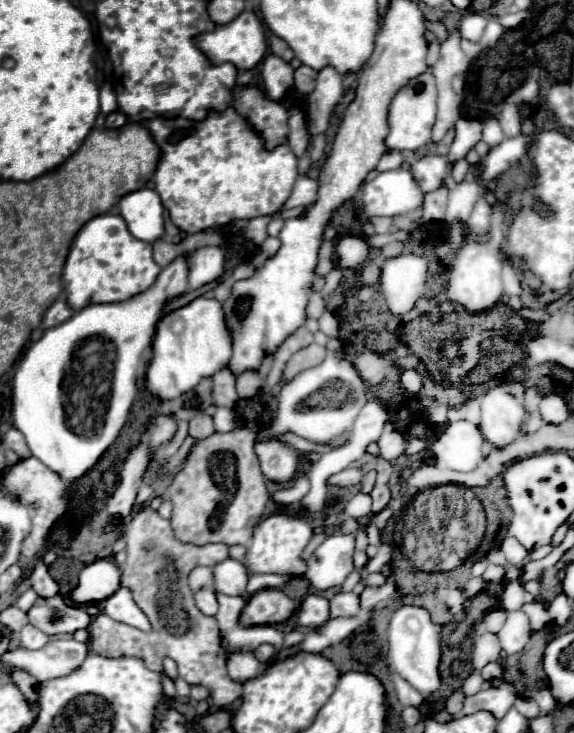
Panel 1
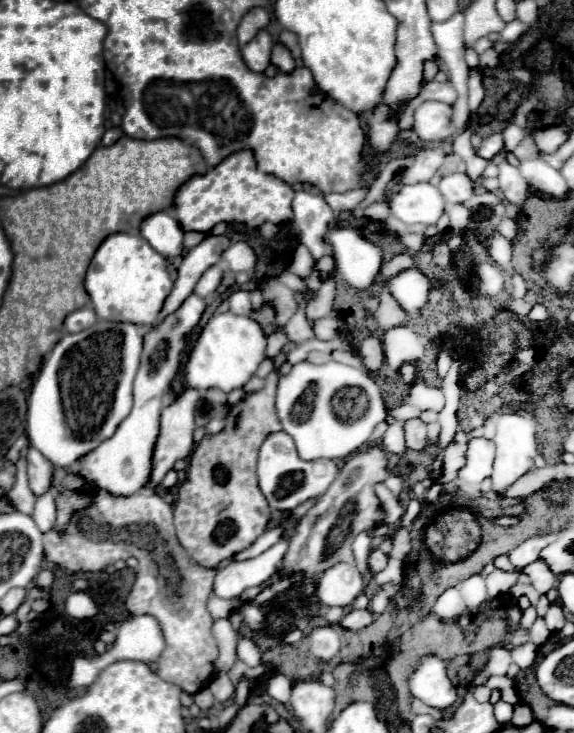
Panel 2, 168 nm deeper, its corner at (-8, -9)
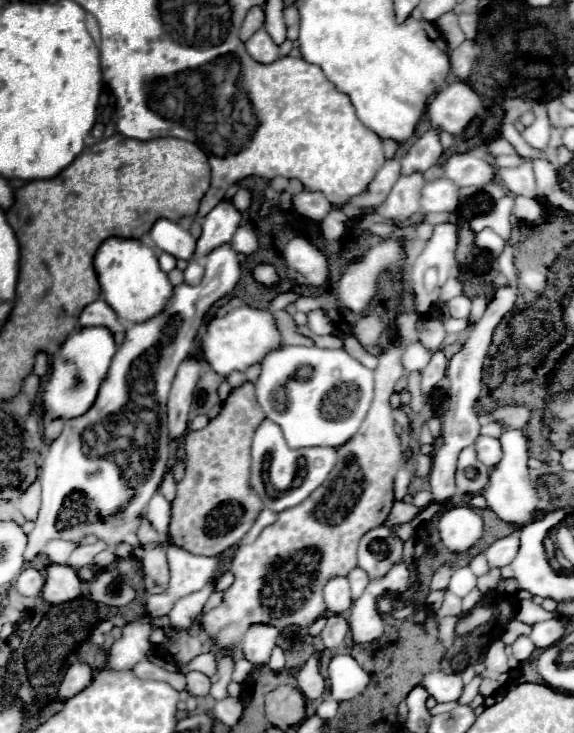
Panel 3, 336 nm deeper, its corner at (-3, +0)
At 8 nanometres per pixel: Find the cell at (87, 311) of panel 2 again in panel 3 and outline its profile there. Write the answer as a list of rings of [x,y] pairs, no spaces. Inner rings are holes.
[[[96,299],[82,311],[80,325],[82,327],[100,327],[100,325],[106,327],[116,337],[118,347],[120,347],[120,341],[124,341],[126,327],[122,325],[122,321],[116,317],[114,309],[104,299]]]

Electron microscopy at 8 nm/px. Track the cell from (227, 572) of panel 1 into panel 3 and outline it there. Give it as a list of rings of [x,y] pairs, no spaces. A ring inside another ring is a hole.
[[[252,625],[252,629],[248,629],[242,641],[242,655],[254,665],[254,669],[268,665],[276,637],[278,629],[272,625]]]

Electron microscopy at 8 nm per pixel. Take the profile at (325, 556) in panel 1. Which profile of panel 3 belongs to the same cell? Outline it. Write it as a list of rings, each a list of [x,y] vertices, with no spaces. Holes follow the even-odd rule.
[[[334,577],[324,587],[324,601],[330,613],[340,615],[350,609],[352,597],[350,597],[350,583],[346,577]]]

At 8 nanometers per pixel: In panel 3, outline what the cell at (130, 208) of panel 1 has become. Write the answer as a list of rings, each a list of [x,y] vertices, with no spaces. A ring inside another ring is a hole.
[[[158,219],[154,227],[150,229],[152,241],[166,253],[174,255],[176,259],[190,261],[194,257],[196,249],[196,239],[186,231],[180,223],[168,221],[168,219]]]

